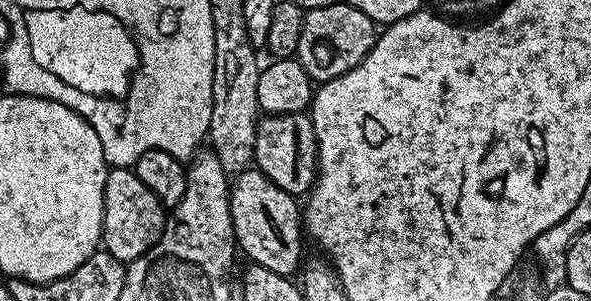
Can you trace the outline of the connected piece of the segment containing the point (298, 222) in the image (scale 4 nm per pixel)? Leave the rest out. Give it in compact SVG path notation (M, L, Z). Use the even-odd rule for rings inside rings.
M247 169L233 176L230 185L230 216L237 250L241 254L243 251L249 262L259 263L264 265L264 269L272 269L272 273L287 277L299 270L303 258L304 223L300 218L300 203L295 196L284 193L280 185L272 185L264 173Z

